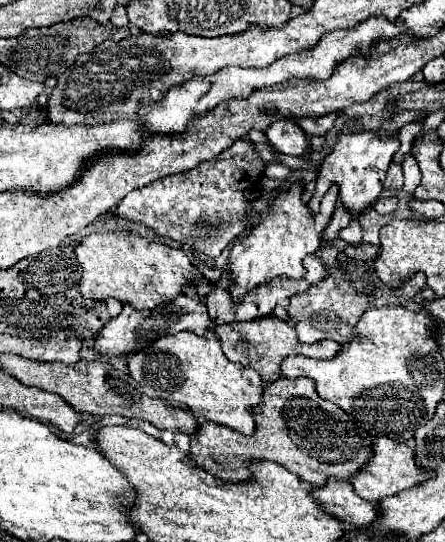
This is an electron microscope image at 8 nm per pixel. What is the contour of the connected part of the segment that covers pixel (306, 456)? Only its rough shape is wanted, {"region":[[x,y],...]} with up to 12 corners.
{"region":[[311,379],[265,385],[251,437],[205,423],[193,461],[227,483],[273,461],[349,481],[373,435]]}

